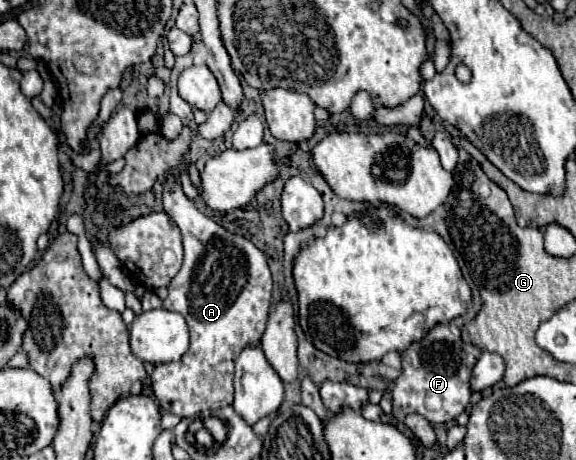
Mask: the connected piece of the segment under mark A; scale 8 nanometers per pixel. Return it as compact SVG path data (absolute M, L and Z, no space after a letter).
M167 175L163 179L163 203L165 203L165 213L181 229L185 247L185 261L181 271L171 281L167 307L185 317L191 331L191 345L187 353L181 357L181 361L169 365L163 363L155 367L151 375L151 389L163 411L179 417L191 417L199 415L199 411L219 409L233 403L235 359L239 357L245 345L259 345L259 339L265 331L269 303L271 303L271 273L263 251L257 249L247 237L229 233L221 225L217 225L211 217L203 215L193 205L193 201L185 197L181 183L177 181L175 175Z

